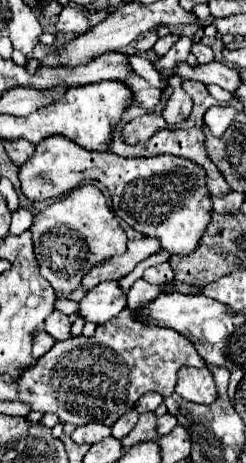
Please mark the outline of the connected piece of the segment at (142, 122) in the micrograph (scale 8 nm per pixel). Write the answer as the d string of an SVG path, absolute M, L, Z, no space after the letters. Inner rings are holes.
M144 115L144 117L136 117L130 123L124 125L122 129L122 139L128 145L138 145L138 143L146 143L152 137L152 115Z

